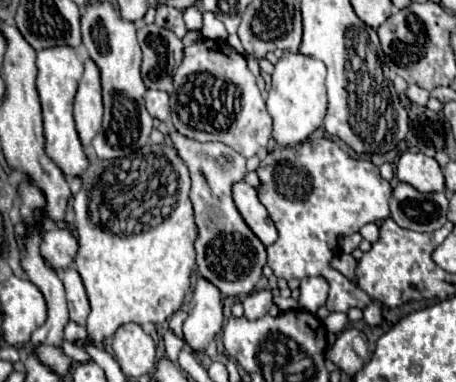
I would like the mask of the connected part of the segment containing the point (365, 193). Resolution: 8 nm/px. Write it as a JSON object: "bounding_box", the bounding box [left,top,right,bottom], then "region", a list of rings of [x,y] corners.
{"bounding_box":[257,138,391,312],"region":[[[317,138],[289,148],[275,148],[257,168],[261,186],[259,200],[267,208],[277,226],[279,240],[267,248],[269,266],[277,278],[323,276],[329,284],[327,310],[347,312],[349,308],[365,308],[371,298],[339,270],[331,266],[339,238],[359,232],[369,222],[389,218],[391,184],[379,176],[379,168],[369,160],[347,156],[335,142]]]}

